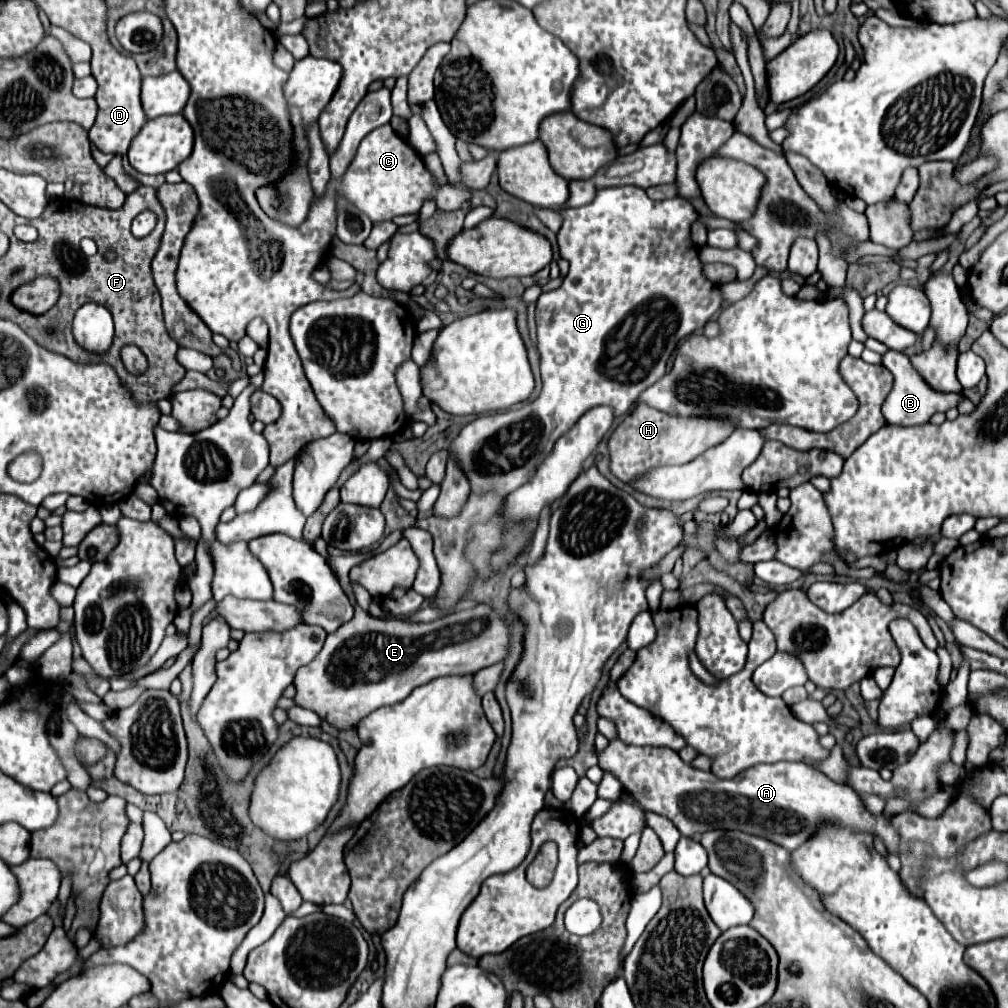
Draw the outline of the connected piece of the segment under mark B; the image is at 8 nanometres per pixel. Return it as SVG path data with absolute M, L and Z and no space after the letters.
M889 350L887 354L883 354L883 364L887 366L887 370L891 370L895 382L893 382L893 390L889 392L885 404L883 404L883 416L887 418L887 424L895 424L895 426L919 426L929 422L929 418L935 412L947 412L949 408L957 408L959 402L963 400L963 394L939 394L937 390L933 390L931 386L927 386L925 378L921 378L921 374L917 374L917 370L913 368L913 364L909 362L909 356L905 356L903 352L893 352Z

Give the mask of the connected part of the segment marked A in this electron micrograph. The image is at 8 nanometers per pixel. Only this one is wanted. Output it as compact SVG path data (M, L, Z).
M609 740L603 752L597 752L601 770L613 774L633 802L645 812L669 818L683 836L705 834L709 830L739 830L761 836L787 850L803 844L825 820L837 820L859 832L871 832L883 840L887 850L899 850L899 836L885 816L873 816L861 798L849 786L841 786L803 762L757 764L735 778L721 780L685 764L671 748L629 746L621 740Z

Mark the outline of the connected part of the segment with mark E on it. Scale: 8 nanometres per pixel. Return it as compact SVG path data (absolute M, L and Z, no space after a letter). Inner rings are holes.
M489 604L453 612L427 624L411 624L399 618L379 620L355 606L355 618L329 634L313 662L295 674L295 704L313 710L337 730L355 724L373 710L405 700L413 688L439 676L465 676L503 662L509 654L511 626Z

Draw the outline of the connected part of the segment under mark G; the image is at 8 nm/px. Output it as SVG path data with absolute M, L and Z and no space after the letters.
M615 186L615 188L603 188L603 190L599 190L597 196L595 196L595 200L591 204L579 206L579 208L569 208L569 210L563 210L559 214L565 220L563 220L563 226L561 226L557 242L559 242L559 254L561 254L561 258L569 262L569 274L567 274L567 278L563 280L563 284L557 290L543 292L539 296L539 300L537 300L537 314L535 316L537 316L537 338L539 338L539 354L541 354L541 380L543 380L541 394L537 396L537 400L525 404L519 410L507 410L507 412L499 412L499 414L479 416L471 424L467 424L461 430L461 434L449 446L449 452L457 456L461 468L465 470L465 474L467 474L467 478L471 482L471 490L477 492L477 494L483 494L483 492L489 492L489 490L495 490L501 496L511 494L513 490L517 490L519 486L523 486L525 482L529 482L529 478L533 478L533 470L537 470L537 466L543 462L545 454L549 454L549 450L553 450L553 442L557 442L557 438L561 438L561 434L565 430L571 430L573 424L577 422L577 418L581 418L581 414L585 414L585 410L589 410L593 406L613 406L613 414L615 414L615 418L619 418L619 416L623 416L629 410L629 406L637 400L637 396L645 388L653 386L653 382L657 382L657 380L663 378L667 360L673 354L675 346L683 338L687 338L689 334L701 330L711 320L711 316L715 316L715 312L723 304L723 292L721 292L721 288L703 276L703 263L719 262L729 264L736 269L737 280L749 280L753 276L753 272L755 272L756 264L751 252L735 248L724 250L723 253L721 249L713 248L707 244L700 248L697 248L693 244L693 240L691 240L691 224L697 220L699 214L693 208L693 204L689 200L681 198L681 196L671 198L671 200L655 202L639 186Z

